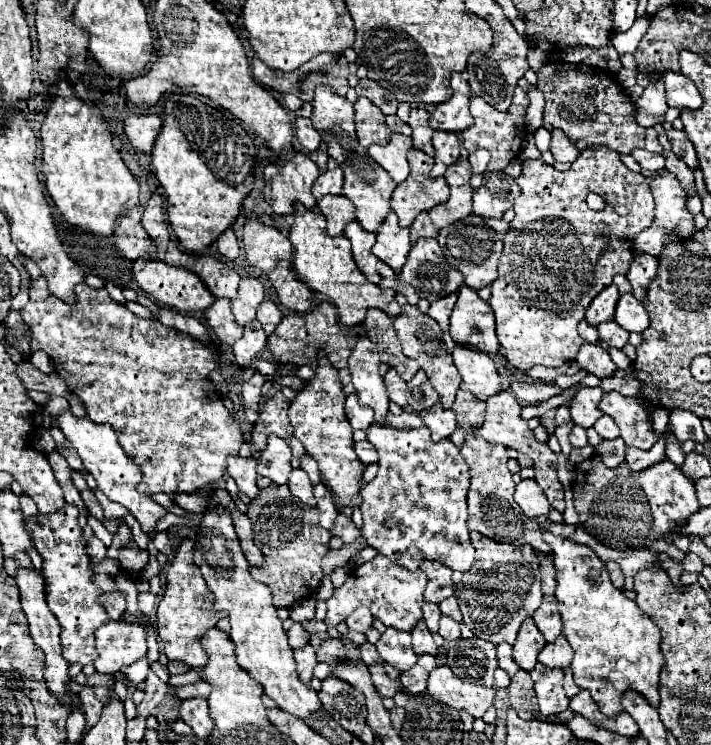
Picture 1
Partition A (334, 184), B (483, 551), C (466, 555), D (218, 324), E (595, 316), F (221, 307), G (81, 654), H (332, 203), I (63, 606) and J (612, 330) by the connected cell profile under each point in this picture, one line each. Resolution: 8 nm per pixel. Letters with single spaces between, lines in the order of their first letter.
A
B
C
D F
E
G I
H
J

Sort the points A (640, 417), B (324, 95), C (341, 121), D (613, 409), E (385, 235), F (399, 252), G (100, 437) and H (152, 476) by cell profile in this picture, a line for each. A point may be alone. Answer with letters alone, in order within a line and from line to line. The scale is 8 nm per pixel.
A D
B C
E F
G
H

